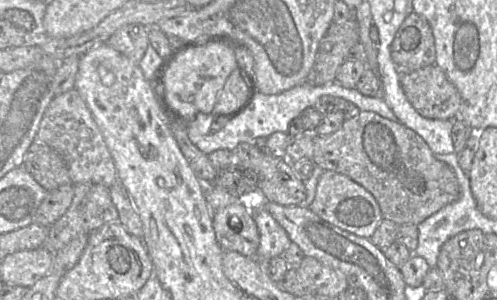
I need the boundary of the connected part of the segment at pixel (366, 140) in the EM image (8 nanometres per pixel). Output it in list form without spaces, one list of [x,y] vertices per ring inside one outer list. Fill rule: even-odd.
[[[361,111],[357,116],[345,120],[336,132],[328,136],[314,134],[311,160],[323,170],[343,174],[363,186],[377,200],[383,218],[397,225],[418,226],[461,196],[461,187],[453,168],[438,160],[420,135],[401,122],[391,121],[372,111]]]

